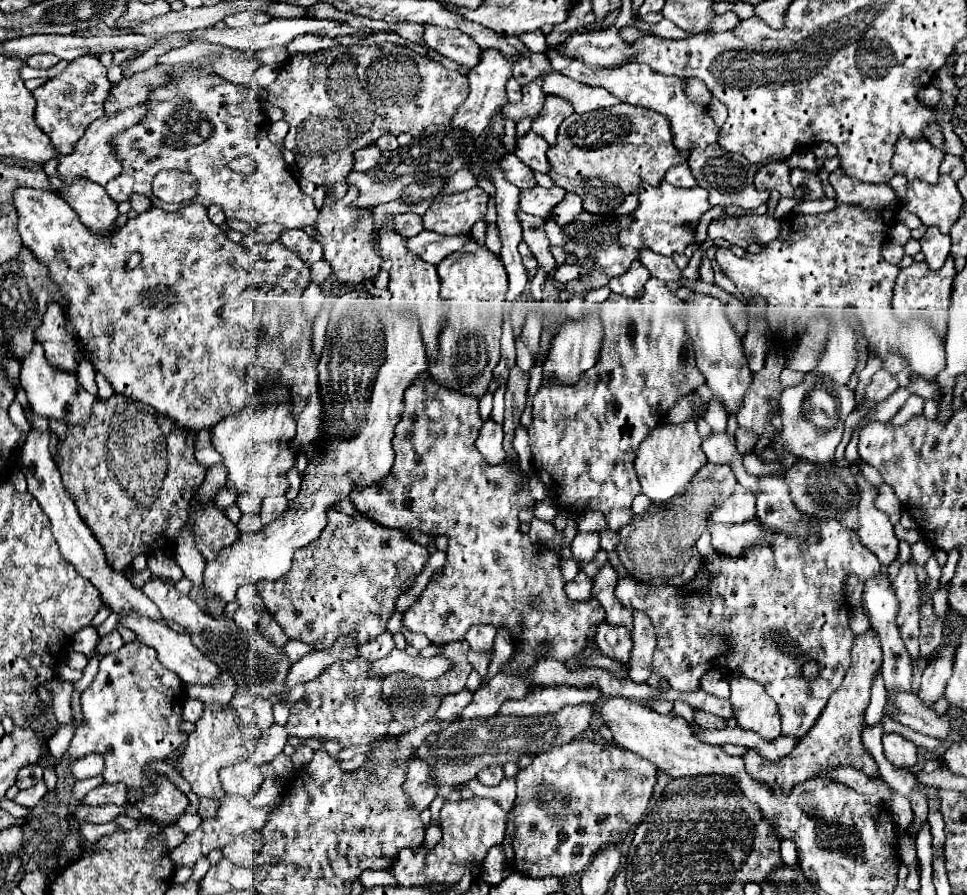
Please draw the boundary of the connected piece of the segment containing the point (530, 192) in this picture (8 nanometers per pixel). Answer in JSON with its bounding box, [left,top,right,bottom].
[521,187,565,219]

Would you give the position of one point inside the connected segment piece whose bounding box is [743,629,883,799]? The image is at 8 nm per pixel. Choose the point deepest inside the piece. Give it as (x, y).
(836, 742)

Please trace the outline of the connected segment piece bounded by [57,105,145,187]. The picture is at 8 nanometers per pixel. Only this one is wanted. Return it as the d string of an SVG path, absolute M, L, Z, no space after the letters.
M135 105L129 111L123 111L123 115L103 115L101 119L93 121L87 127L85 135L79 139L75 153L61 155L57 161L57 173L59 173L59 179L63 181L63 187L71 185L75 181L75 177L89 179L97 185L107 185L111 179L115 179L121 173L121 165L117 163L117 157L113 155L113 147L109 147L109 139L115 135L115 131L125 131L125 127L137 123L137 119L141 119L141 115L145 115L145 107Z

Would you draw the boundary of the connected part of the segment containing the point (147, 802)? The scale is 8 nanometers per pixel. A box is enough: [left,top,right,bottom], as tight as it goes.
[137,777,189,823]

